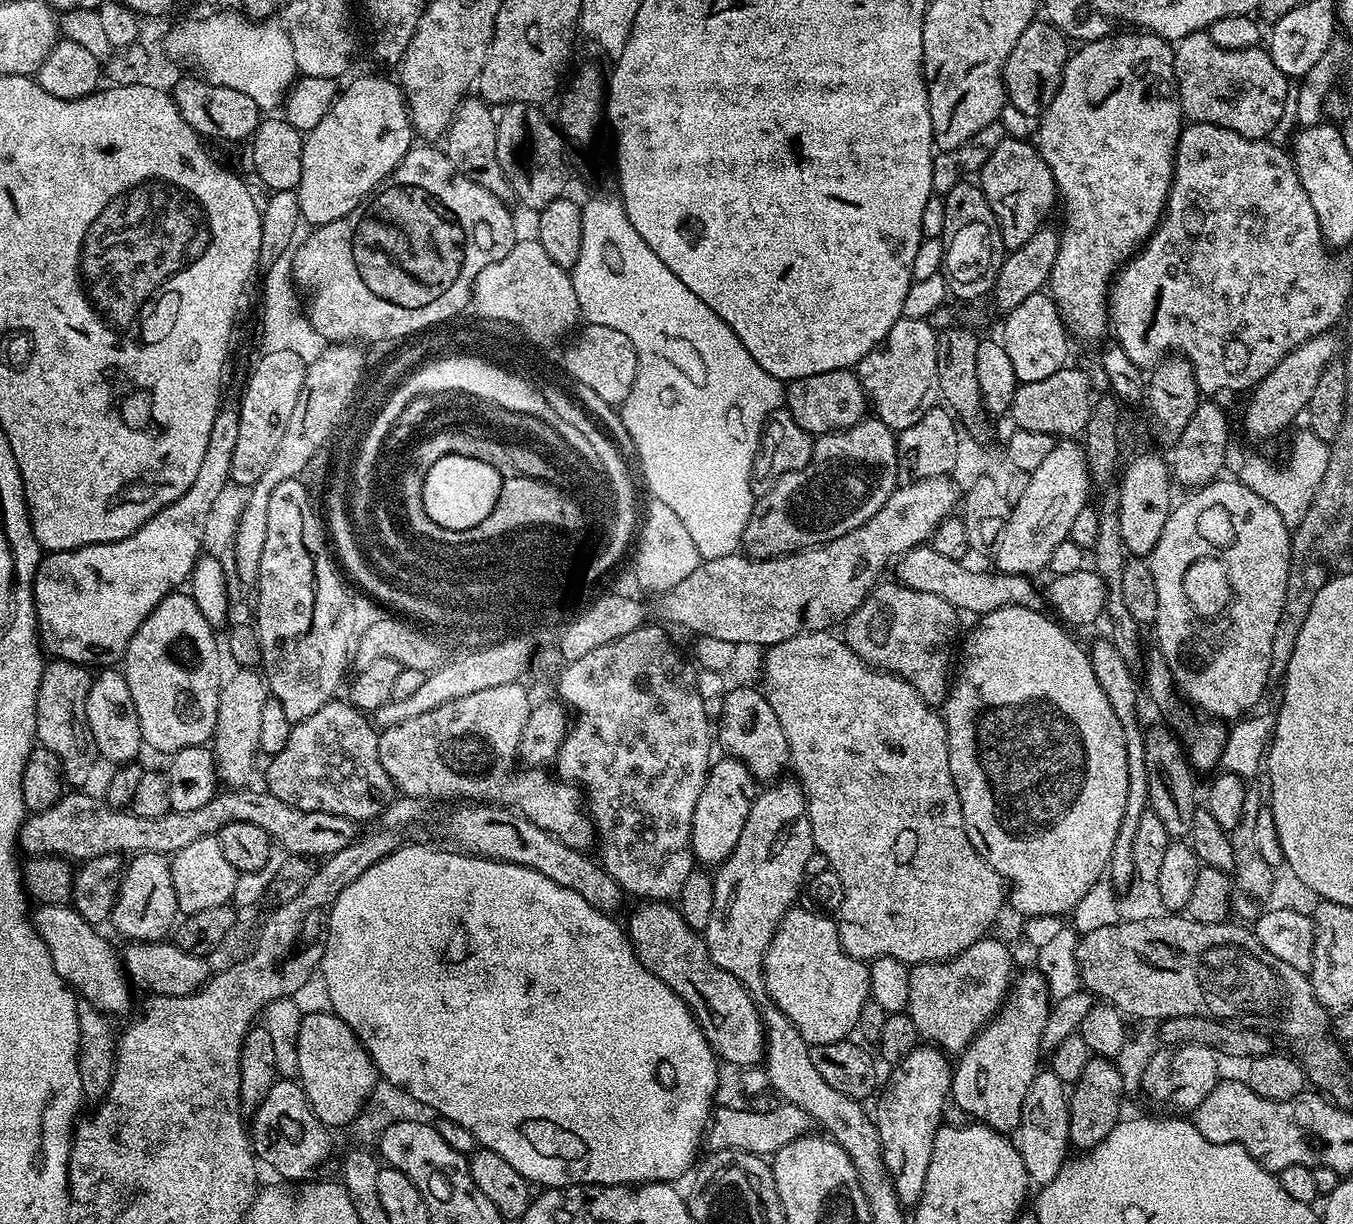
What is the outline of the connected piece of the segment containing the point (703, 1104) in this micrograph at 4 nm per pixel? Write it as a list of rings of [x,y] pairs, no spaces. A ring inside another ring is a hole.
[[[405,843],[392,851],[386,858],[372,864],[370,870],[366,870],[356,881],[350,882],[347,892],[341,892],[339,900],[334,902],[330,917],[330,931],[324,939],[324,953],[318,969],[319,975],[324,975],[324,988],[328,991],[329,1002],[332,1003],[331,1011],[348,1024],[350,1030],[368,1052],[369,1058],[376,1065],[377,1073],[385,1081],[400,1085],[418,1102],[432,1106],[443,1119],[453,1120],[466,1126],[466,1130],[470,1130],[470,1134],[476,1139],[479,1147],[494,1150],[494,1154],[502,1154],[502,1158],[506,1158],[506,1162],[510,1162],[510,1166],[514,1166],[514,1170],[518,1170],[518,1174],[522,1174],[533,1185],[544,1184],[540,1186],[545,1189],[559,1188],[563,1190],[585,1184],[635,1186],[676,1182],[676,1179],[688,1167],[691,1169],[697,1163],[696,1151],[699,1150],[700,1144],[702,1148],[708,1122],[714,1111],[712,1099],[716,1096],[716,1083],[720,1080],[720,1072],[716,1069],[718,1057],[706,1042],[704,1031],[700,1029],[698,1022],[693,1018],[686,1002],[682,1002],[682,998],[678,998],[678,994],[674,994],[674,990],[670,990],[670,986],[666,986],[666,982],[662,982],[662,978],[658,978],[653,972],[646,970],[646,966],[642,966],[642,962],[636,957],[632,941],[628,939],[627,931],[621,925],[619,928],[612,921],[615,919],[609,913],[594,910],[594,906],[590,906],[590,902],[586,902],[586,898],[582,898],[574,890],[566,890],[566,886],[558,886],[558,882],[550,882],[550,878],[546,878],[546,874],[542,874],[538,870],[530,870],[526,866],[507,864],[505,860],[487,860],[485,856],[470,856],[459,850],[449,850],[444,846],[439,847],[435,848],[432,844]]]

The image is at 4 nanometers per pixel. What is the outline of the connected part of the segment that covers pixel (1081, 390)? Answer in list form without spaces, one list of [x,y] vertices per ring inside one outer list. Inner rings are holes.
[[[1065,366],[1050,374],[1050,378],[1042,378],[1042,382],[1026,382],[1017,387],[1010,409],[1016,428],[1042,430],[1042,434],[1057,438],[1076,438],[1083,433],[1091,417],[1094,393],[1087,374],[1080,368],[1072,367]]]

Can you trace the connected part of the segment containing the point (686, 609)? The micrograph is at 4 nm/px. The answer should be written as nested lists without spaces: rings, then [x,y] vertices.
[[[924,478],[900,484],[882,510],[865,524],[817,548],[790,556],[753,560],[747,554],[705,560],[678,586],[663,593],[660,616],[700,636],[720,638],[739,646],[786,642],[804,632],[827,632],[843,625],[876,587],[884,567],[912,548],[931,541],[934,530],[958,508],[958,488],[952,478]]]

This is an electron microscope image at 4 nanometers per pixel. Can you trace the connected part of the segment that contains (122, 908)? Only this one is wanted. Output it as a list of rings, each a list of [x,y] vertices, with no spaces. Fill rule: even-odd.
[[[138,852],[127,861],[120,877],[120,888],[116,891],[116,905],[110,917],[110,924],[113,924],[122,935],[128,936],[129,941],[138,940],[159,940],[163,941],[164,936],[173,931],[178,920],[178,909],[174,898],[174,878],[172,877],[172,866],[169,857],[163,852]]]

